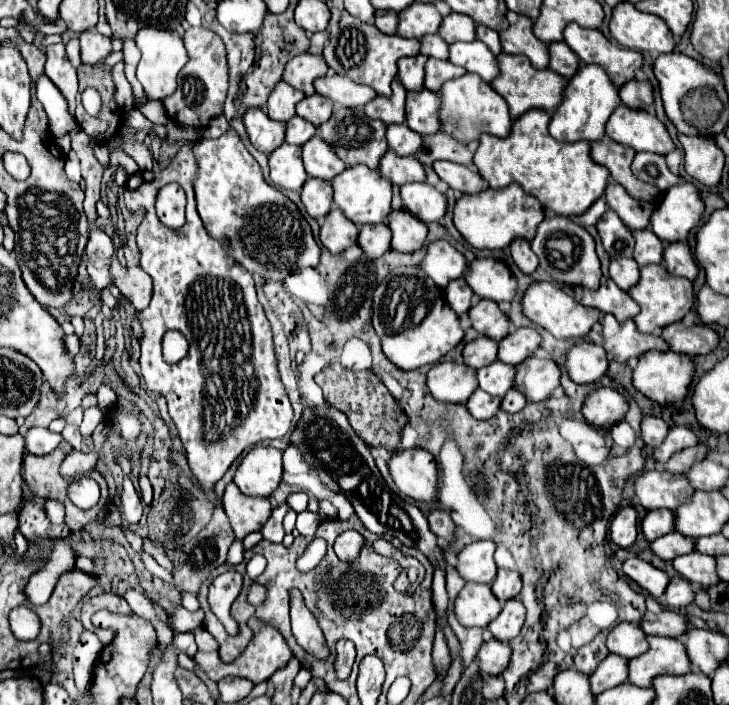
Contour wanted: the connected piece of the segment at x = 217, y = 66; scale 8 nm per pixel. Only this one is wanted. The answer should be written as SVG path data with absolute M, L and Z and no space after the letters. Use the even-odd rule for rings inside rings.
M203 26L185 30L183 42L189 62L179 72L175 94L163 98L163 106L171 120L177 120L183 126L205 128L211 118L217 118L223 112L223 102L227 96L227 52L223 40Z

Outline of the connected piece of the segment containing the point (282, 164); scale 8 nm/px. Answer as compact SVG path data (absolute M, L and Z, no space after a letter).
M281 144L277 150L269 156L269 168L271 168L271 182L279 186L281 190L301 190L307 172L301 162L301 146L293 144Z

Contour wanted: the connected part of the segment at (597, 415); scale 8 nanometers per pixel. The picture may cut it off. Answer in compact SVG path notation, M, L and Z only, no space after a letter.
M599 388L587 396L583 404L583 416L589 424L601 430L609 430L613 424L621 422L629 410L627 398L613 388Z

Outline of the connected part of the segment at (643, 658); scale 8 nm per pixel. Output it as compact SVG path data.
M647 636L649 650L633 660L629 660L629 682L641 688L649 688L653 678L661 674L687 674L691 672L691 662L687 660L687 650L677 638Z

